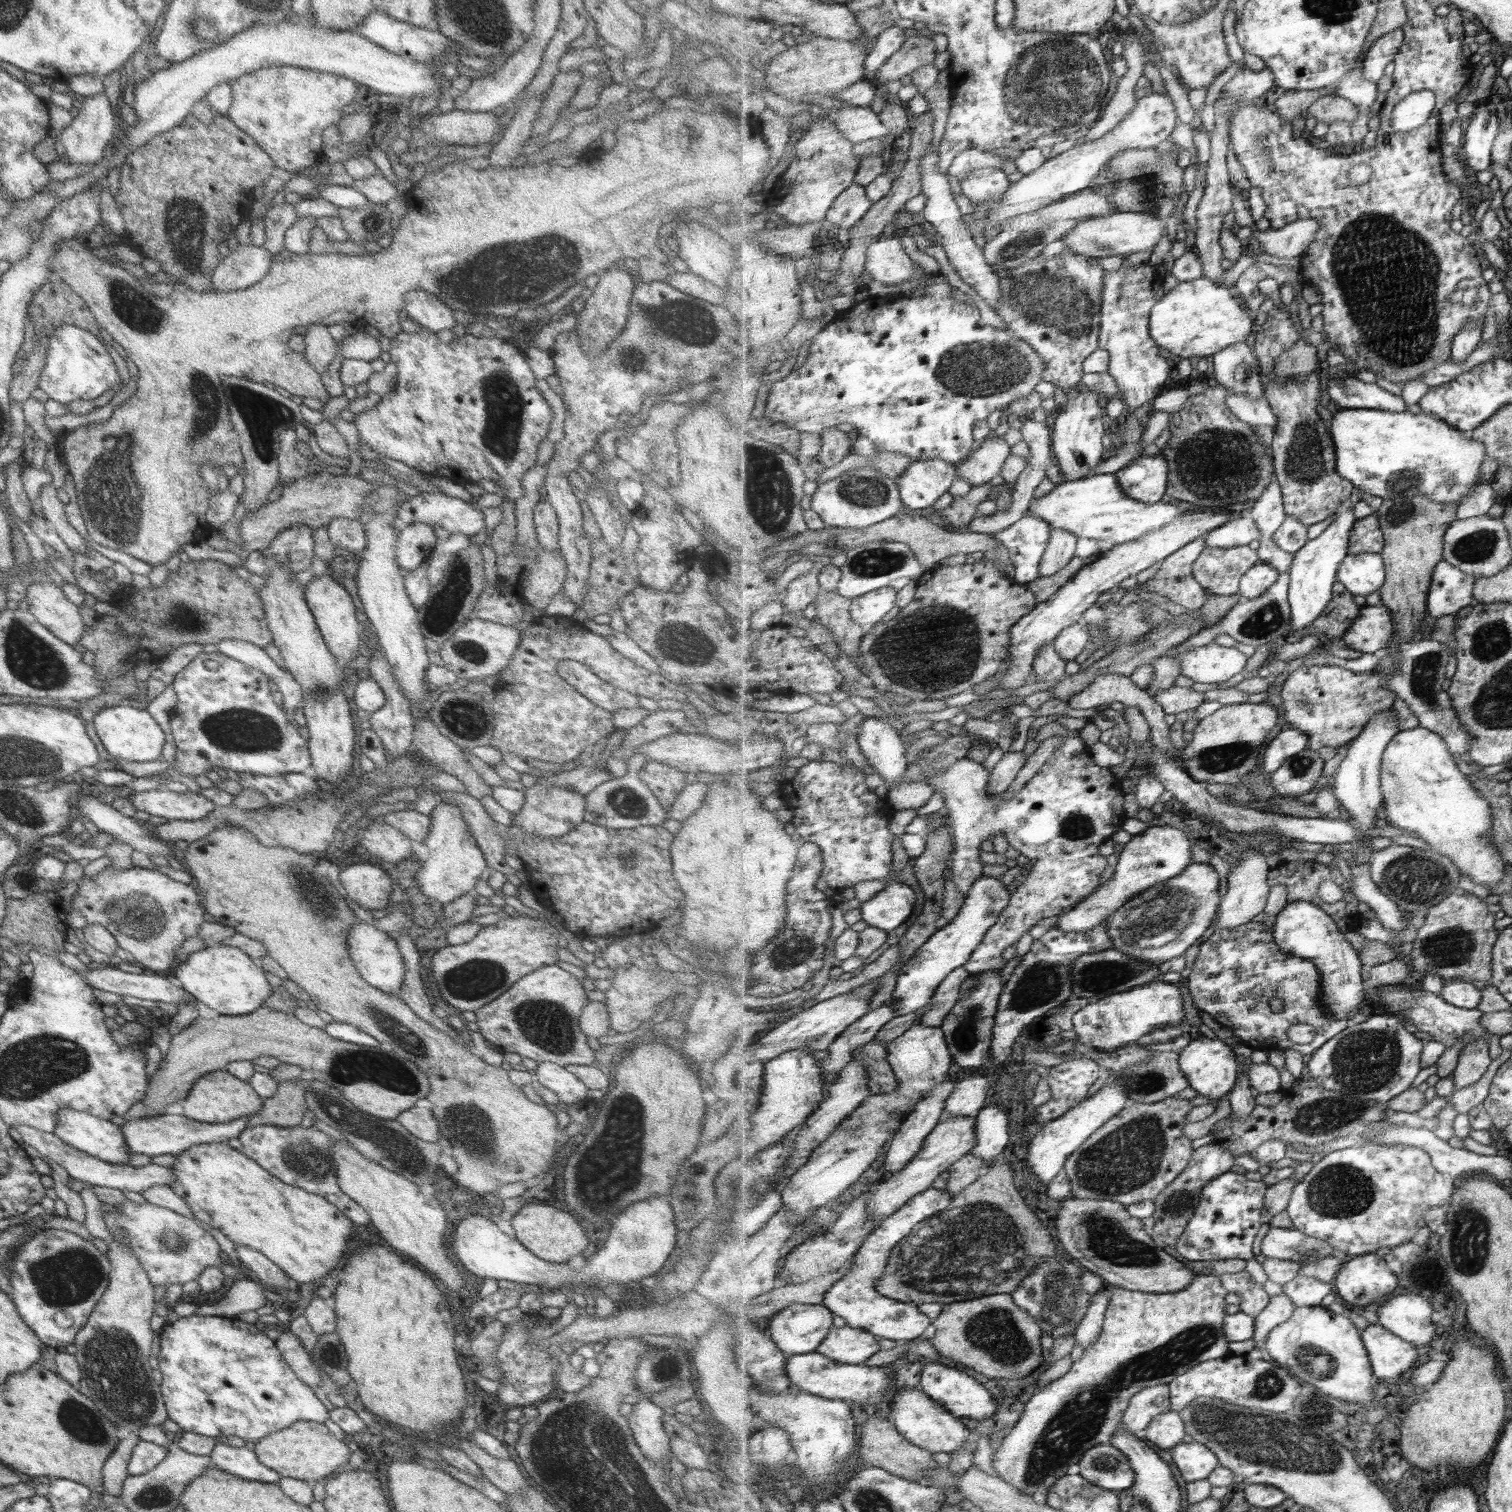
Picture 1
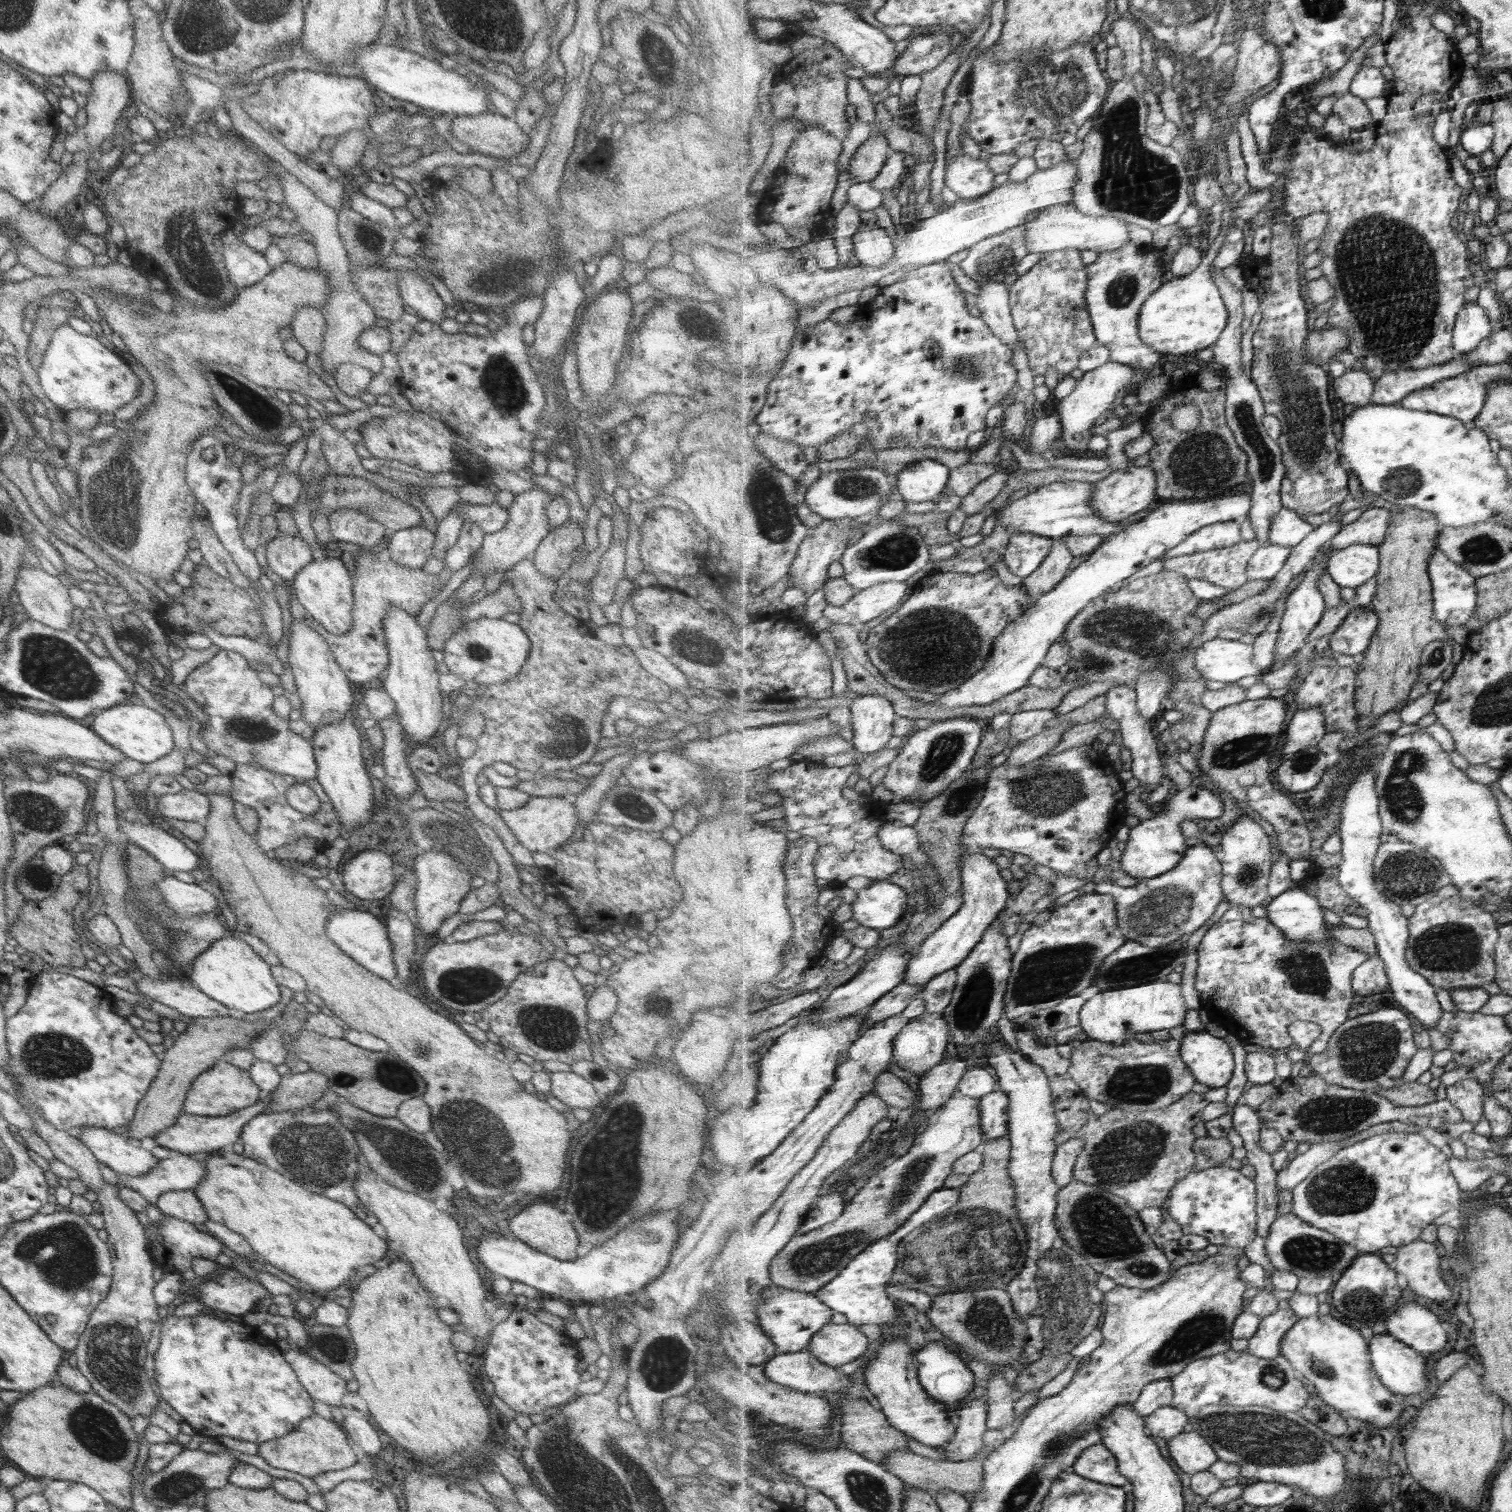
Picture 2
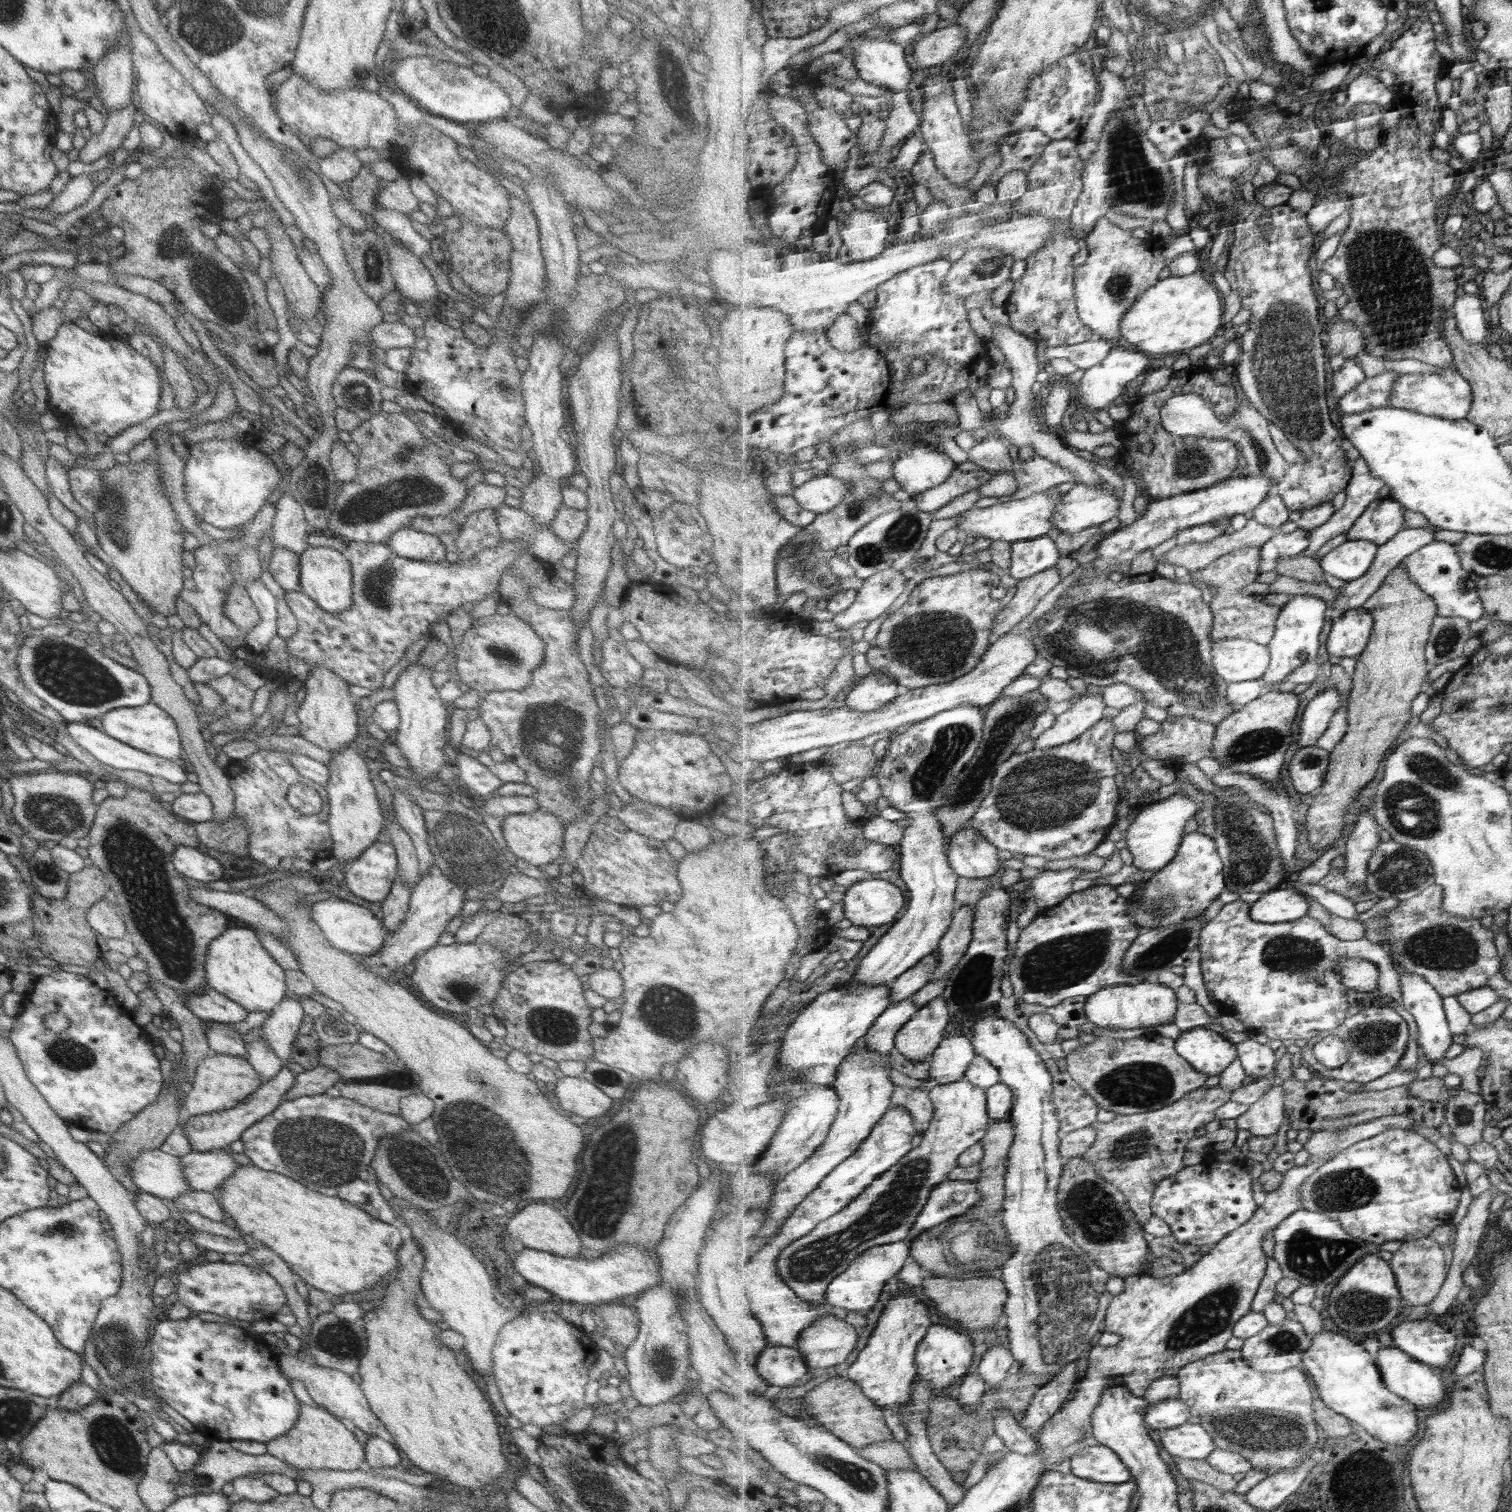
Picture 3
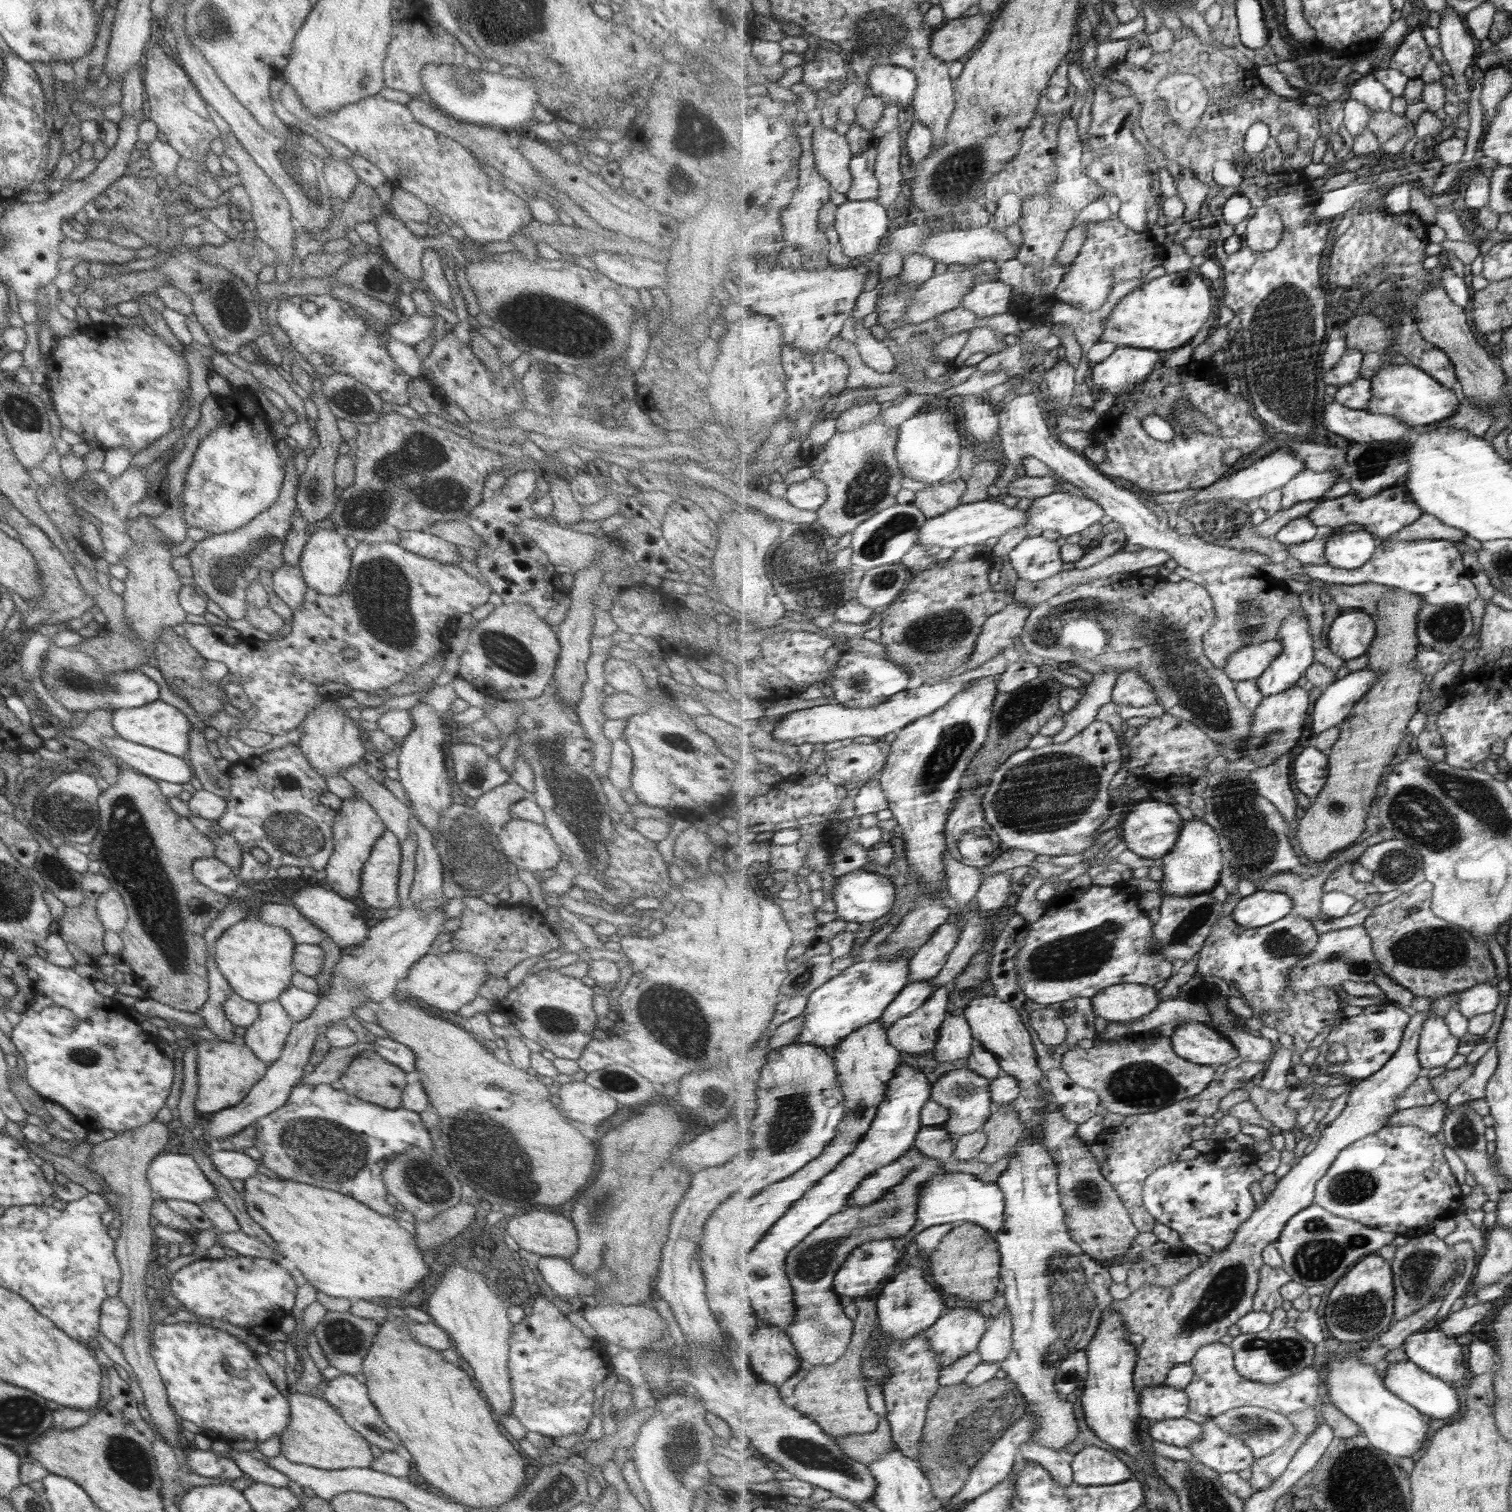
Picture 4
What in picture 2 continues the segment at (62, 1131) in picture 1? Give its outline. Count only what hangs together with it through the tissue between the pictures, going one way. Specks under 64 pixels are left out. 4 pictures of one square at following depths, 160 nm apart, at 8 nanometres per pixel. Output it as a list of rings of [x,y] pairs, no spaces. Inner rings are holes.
[[[79,1127],[81,1135],[76,1137],[97,1163],[106,1166],[123,1177],[141,1177],[155,1165],[158,1159],[143,1150],[139,1141],[129,1139],[126,1134],[117,1135],[113,1130],[92,1127]]]

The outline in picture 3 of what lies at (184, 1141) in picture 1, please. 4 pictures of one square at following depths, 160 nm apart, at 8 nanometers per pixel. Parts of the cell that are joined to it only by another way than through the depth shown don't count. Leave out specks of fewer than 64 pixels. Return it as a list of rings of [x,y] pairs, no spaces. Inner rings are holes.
[[[288,1058],[283,1060],[283,1065],[280,1071],[275,1073],[275,1076],[262,1082],[251,1092],[251,1095],[247,1096],[245,1100],[241,1101],[234,1108],[219,1112],[209,1112],[205,1115],[193,1116],[181,1121],[178,1130],[186,1136],[191,1147],[190,1150],[205,1153],[228,1148],[232,1142],[240,1140],[242,1132],[251,1124],[273,1112],[283,1099],[283,1093],[291,1088],[294,1081],[295,1074],[287,1067],[287,1062]]]

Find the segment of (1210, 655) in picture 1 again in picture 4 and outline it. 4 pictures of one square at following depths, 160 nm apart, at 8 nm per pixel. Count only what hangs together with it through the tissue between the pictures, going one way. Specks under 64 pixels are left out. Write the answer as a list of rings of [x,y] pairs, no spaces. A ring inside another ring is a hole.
[[[1277,639],[1243,647],[1231,654],[1224,671],[1235,682],[1258,680],[1281,653],[1283,644]]]

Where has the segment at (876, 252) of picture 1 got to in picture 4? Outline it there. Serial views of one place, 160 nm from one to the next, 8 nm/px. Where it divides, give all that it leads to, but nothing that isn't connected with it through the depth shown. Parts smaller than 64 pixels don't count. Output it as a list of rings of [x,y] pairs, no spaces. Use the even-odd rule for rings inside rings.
[[[845,201],[837,207],[834,231],[850,258],[875,254],[889,239],[889,214],[878,201]]]

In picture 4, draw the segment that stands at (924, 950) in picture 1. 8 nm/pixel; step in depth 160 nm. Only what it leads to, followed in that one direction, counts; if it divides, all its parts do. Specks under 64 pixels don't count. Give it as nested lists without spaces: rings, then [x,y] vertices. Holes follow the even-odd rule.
[[[981,785],[976,791],[969,791],[960,795],[951,808],[945,828],[948,850],[957,860],[964,862],[970,867],[983,867],[993,864],[999,858],[999,854],[1003,852],[1001,850],[1002,840],[1000,836],[997,836],[997,831],[993,830],[992,824],[986,819],[983,799],[987,789],[988,785]],[[969,832],[977,832],[977,834],[981,832],[981,836],[991,838],[993,844],[995,844],[995,850],[997,850],[996,857],[975,856],[975,858],[969,858],[969,856],[963,856],[961,854],[961,848],[959,848],[959,842]]]

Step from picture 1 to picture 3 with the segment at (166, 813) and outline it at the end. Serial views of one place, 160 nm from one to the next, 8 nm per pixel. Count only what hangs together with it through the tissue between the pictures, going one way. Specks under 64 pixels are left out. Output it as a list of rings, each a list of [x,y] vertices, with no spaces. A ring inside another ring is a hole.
[[[201,791],[194,794],[181,793],[166,806],[175,816],[192,824],[207,822],[213,816],[211,801]]]

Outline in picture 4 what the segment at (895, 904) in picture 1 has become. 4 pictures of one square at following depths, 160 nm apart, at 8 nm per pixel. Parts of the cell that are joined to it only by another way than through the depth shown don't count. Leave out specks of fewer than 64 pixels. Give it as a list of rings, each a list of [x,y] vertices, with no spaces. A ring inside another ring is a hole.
[[[865,868],[851,871],[835,878],[832,898],[837,904],[836,914],[840,919],[849,922],[875,922],[881,920],[895,904],[895,884],[885,875],[880,875]]]

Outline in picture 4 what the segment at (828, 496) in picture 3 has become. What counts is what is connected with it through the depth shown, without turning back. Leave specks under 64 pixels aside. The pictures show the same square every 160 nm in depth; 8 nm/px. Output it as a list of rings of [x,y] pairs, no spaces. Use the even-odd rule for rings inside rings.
[[[814,476],[805,481],[794,481],[785,492],[785,499],[795,508],[817,513],[827,502],[827,485]]]

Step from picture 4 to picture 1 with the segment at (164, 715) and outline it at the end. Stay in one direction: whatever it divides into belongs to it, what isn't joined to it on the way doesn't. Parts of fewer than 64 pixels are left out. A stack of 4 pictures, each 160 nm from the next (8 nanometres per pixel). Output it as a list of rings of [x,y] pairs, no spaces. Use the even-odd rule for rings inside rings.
[[[125,703],[103,708],[93,717],[93,728],[111,759],[127,762],[151,762],[160,756],[163,732],[146,710],[131,708]]]

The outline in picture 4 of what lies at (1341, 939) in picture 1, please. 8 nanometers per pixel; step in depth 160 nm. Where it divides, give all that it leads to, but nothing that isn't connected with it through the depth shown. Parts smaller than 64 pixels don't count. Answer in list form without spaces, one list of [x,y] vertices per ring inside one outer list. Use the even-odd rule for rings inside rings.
[[[1256,890],[1241,898],[1232,912],[1244,929],[1261,928],[1292,915],[1295,910],[1293,898],[1284,892]]]

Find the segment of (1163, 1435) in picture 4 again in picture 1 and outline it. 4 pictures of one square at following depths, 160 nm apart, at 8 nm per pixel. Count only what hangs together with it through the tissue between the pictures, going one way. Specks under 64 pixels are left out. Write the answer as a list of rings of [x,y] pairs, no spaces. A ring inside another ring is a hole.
[[[1193,1440],[1172,1448],[1172,1458],[1187,1482],[1208,1479],[1220,1465],[1219,1457],[1206,1444]]]

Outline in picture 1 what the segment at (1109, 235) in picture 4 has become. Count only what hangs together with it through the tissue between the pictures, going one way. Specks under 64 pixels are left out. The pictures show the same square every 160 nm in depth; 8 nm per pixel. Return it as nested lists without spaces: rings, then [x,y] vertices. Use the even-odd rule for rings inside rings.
[[[1125,258],[1119,270],[1106,271],[1099,347],[1110,352],[1108,371],[1116,378],[1122,390],[1121,399],[1127,404],[1129,412],[1155,400],[1165,382],[1171,380],[1173,366],[1159,354],[1161,347],[1150,335],[1150,314],[1165,296],[1162,278],[1148,263],[1133,268]]]

